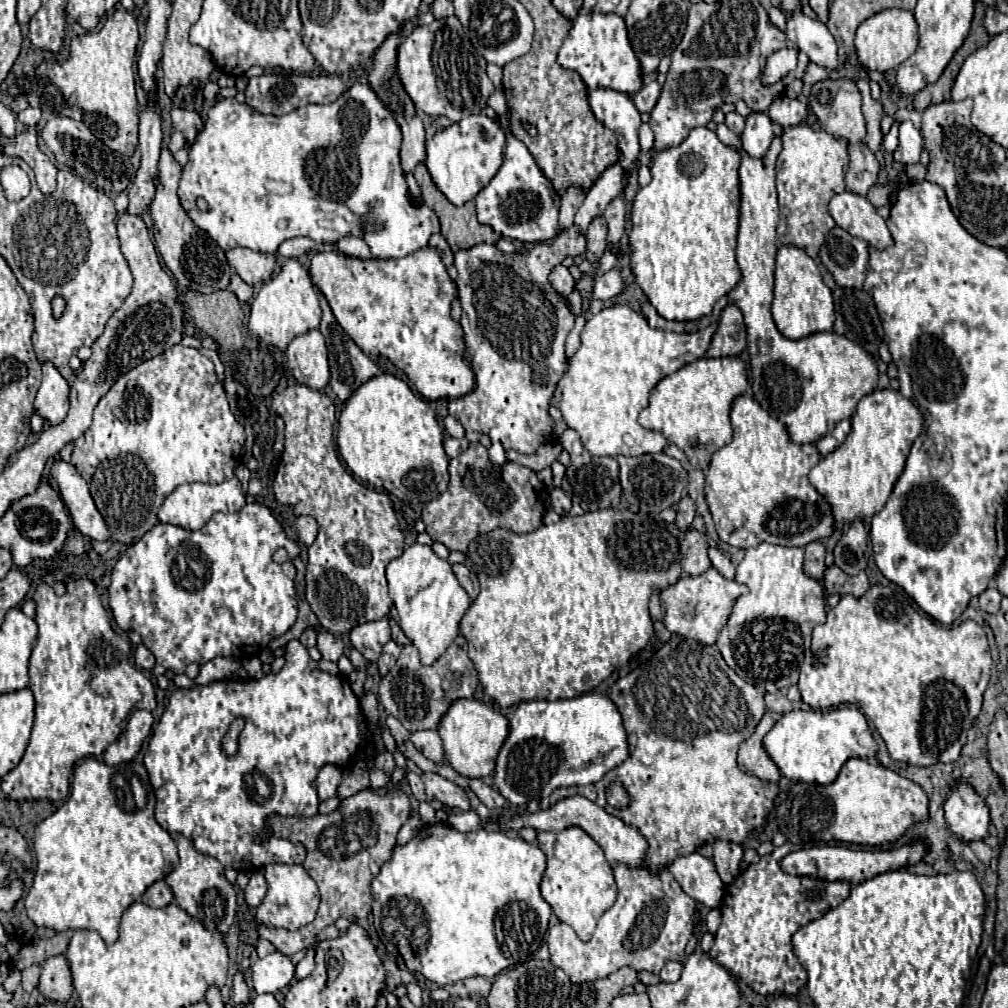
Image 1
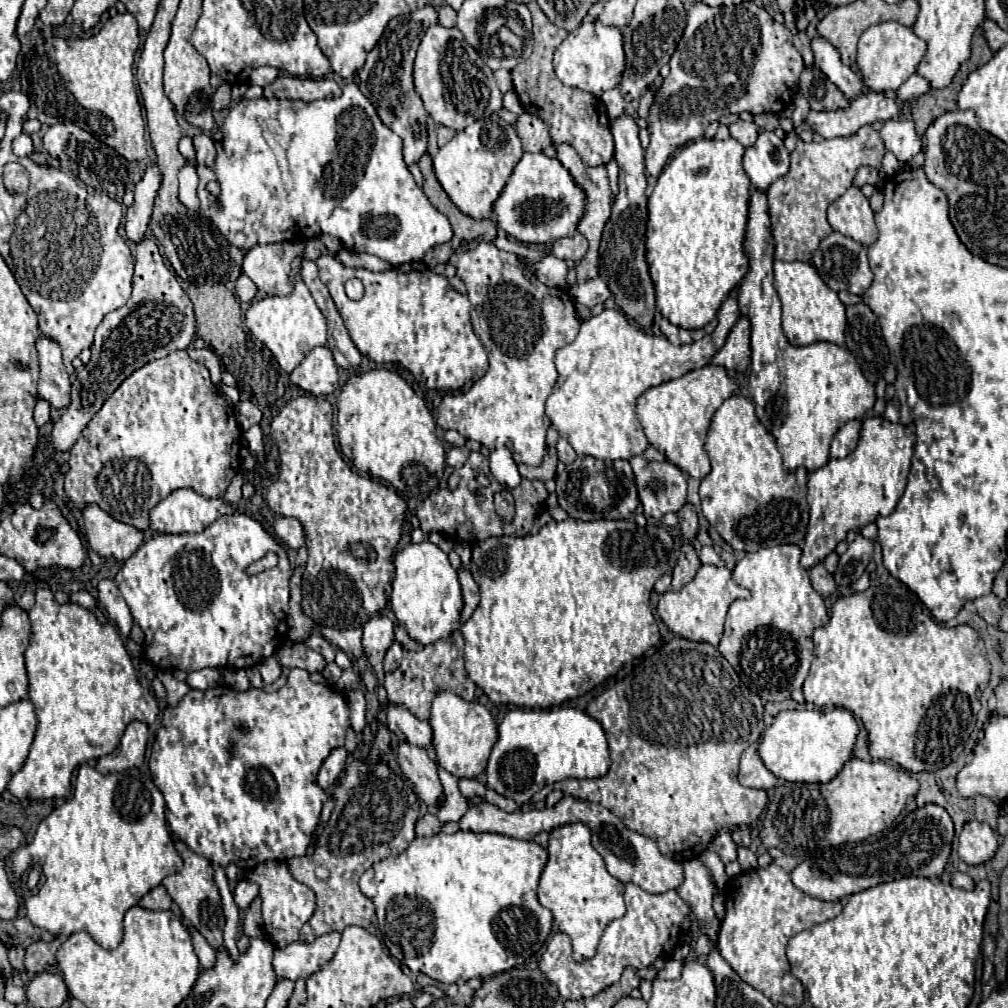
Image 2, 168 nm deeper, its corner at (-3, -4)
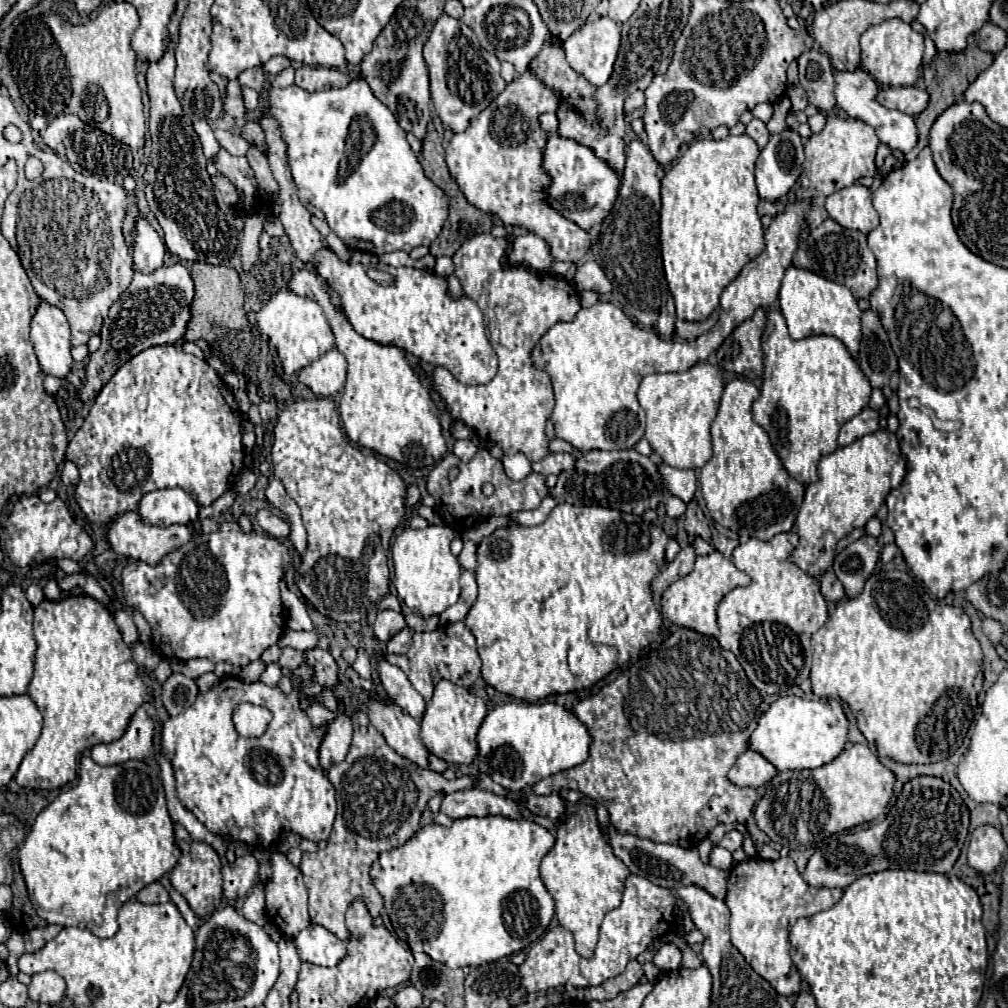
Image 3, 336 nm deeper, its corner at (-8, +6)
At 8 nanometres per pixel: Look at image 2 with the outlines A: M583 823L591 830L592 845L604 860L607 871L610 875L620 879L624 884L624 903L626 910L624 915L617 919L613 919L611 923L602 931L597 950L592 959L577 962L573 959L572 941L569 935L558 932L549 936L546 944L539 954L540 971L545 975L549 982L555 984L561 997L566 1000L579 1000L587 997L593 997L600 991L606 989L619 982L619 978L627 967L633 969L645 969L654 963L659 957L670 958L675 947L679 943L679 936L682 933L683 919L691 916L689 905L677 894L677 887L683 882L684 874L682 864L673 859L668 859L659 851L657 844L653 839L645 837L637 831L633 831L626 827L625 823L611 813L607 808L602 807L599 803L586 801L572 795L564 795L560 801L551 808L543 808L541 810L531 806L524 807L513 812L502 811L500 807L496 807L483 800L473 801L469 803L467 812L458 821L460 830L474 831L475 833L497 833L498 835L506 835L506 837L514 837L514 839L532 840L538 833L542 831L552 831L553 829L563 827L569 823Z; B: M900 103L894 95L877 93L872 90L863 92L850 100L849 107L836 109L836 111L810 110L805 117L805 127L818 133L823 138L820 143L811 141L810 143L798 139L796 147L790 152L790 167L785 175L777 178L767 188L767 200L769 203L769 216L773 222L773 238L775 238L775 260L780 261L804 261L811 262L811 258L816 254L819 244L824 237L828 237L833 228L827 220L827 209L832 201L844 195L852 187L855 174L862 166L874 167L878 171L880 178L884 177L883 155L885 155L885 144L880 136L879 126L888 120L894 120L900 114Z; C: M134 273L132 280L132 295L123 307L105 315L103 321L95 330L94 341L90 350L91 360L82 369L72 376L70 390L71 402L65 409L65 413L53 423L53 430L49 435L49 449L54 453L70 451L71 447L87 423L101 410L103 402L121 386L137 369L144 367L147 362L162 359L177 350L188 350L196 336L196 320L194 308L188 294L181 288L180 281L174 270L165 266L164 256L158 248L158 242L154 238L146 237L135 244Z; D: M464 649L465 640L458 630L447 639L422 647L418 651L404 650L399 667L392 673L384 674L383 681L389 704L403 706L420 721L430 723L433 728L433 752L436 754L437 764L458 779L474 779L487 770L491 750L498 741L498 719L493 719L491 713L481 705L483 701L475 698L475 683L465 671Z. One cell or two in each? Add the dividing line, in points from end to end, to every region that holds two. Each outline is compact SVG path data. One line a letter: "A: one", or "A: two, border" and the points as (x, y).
A: two, border (624, 884), (626, 882), (634, 882), (653, 893), (663, 892), (670, 888), (675, 890)
B: two, border (878, 127), (873, 124), (864, 124), (846, 136), (823, 138)
C: one
D: two, border (475, 700), (466, 700), (453, 691), (442, 691), (432, 701), (429, 721)

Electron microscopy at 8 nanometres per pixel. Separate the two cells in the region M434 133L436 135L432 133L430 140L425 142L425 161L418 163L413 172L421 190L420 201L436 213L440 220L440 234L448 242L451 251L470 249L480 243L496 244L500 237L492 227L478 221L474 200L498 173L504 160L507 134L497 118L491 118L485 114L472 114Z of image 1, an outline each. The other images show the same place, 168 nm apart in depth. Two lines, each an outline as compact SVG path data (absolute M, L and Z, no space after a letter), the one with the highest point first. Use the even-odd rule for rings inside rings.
M472 114L434 133L436 135L432 133L430 140L425 142L424 164L434 184L450 203L462 207L466 202L474 201L498 173L504 160L507 134L497 118L485 114Z
M424 162L418 163L417 167L414 169L413 175L421 190L419 199L436 213L438 220L440 220L440 234L448 242L451 251L458 252L461 249L470 249L470 247L474 247L474 245L480 243L496 244L500 237L495 233L492 227L478 221L474 201L466 202L462 207L456 207L450 203L449 199L447 199L442 191L434 184L432 176Z

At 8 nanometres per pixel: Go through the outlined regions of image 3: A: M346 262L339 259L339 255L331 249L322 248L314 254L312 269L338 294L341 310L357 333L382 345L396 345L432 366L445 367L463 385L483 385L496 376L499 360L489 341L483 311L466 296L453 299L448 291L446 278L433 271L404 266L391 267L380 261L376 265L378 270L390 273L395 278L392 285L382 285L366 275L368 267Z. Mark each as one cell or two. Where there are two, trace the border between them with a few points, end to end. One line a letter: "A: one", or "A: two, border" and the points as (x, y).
A: one

